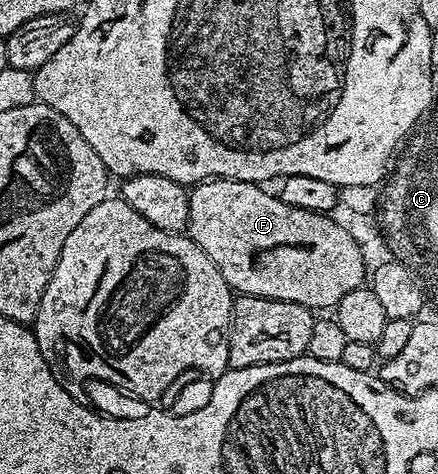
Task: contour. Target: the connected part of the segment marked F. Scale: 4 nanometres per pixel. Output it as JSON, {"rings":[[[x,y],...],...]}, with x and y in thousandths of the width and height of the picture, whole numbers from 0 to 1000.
{"rings":[[[473,378],[443,388],[432,403],[432,466],[425,494],[454,519],[459,534],[505,568],[505,584],[546,622],[584,622],[607,631],[639,631],[712,652],[763,652],[806,610],[831,603],[842,563],[829,557],[820,513],[756,454],[705,449],[651,432],[635,409],[619,411],[594,388],[541,386],[532,378]]]}

